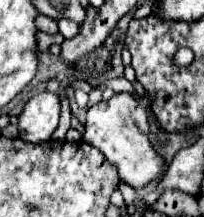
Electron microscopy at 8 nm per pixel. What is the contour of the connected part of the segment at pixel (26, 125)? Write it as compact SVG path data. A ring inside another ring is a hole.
M53 92L33 96L19 116L19 138L25 142L47 142L59 124L61 100Z

